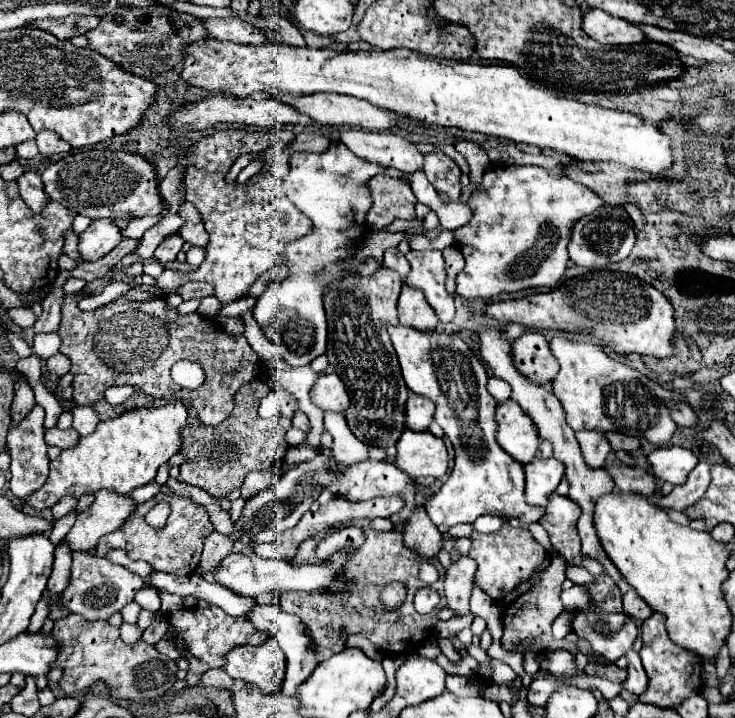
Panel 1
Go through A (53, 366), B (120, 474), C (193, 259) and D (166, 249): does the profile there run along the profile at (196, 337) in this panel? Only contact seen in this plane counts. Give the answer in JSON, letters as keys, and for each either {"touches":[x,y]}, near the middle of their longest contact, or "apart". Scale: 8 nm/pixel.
{"A":{"touches":[67,358]},"B":{"touches":[179,400]},"C":"apart","D":"apart"}

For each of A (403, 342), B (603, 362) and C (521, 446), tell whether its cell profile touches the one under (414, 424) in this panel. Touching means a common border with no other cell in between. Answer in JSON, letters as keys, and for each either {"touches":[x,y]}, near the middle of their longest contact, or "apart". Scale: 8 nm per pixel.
{"A":{"touches":[428,399]},"B":"apart","C":"apart"}

